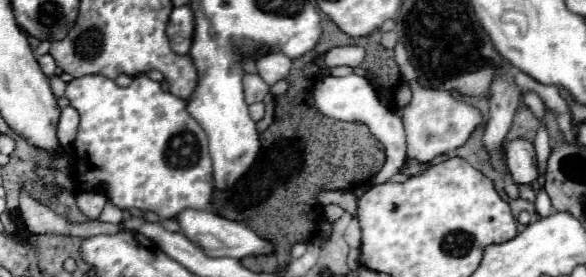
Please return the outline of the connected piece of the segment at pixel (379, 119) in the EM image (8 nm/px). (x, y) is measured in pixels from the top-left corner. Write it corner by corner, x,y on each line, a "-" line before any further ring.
359,75
321,77
313,85
313,103
315,103
315,107
323,115
327,115
331,119
337,119
337,121
361,121
361,123
365,123
371,129
371,133
385,145
387,163
371,179
373,185
385,183
385,181
389,181
397,173
397,169
405,161
405,129
403,129
401,119
379,101
375,89
369,85
369,81
365,77
359,77

